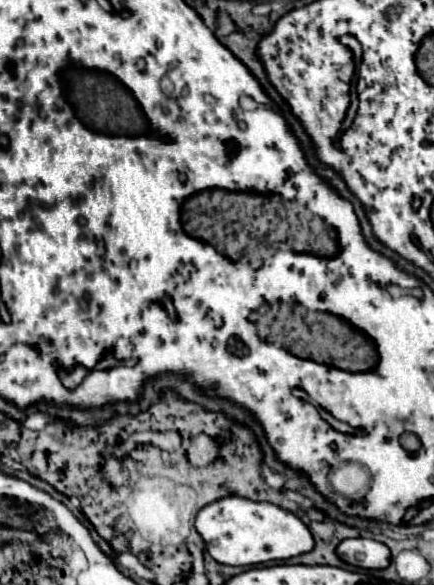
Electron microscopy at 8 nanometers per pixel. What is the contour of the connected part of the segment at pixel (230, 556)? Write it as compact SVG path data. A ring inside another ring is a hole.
M225 497L215 505L207 505L199 511L195 519L195 529L203 537L209 555L223 565L253 565L289 559L313 549L313 537L305 523L289 511L273 503L257 505L255 501L243 497Z

